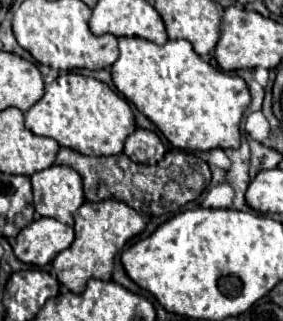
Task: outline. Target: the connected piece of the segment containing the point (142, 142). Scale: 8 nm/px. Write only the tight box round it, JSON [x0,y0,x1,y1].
[124,128,166,160]

